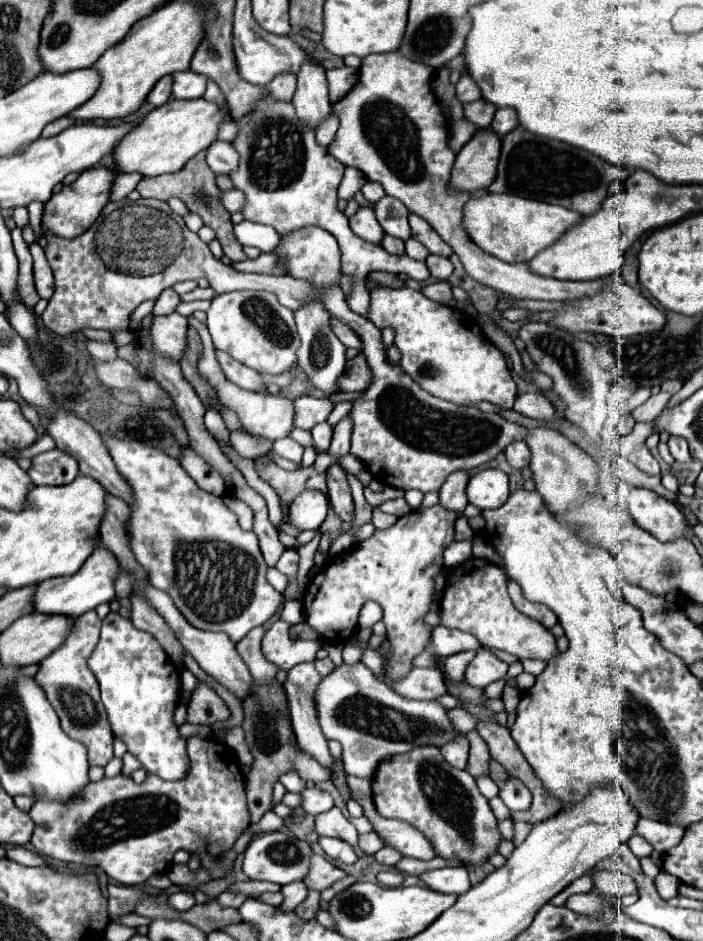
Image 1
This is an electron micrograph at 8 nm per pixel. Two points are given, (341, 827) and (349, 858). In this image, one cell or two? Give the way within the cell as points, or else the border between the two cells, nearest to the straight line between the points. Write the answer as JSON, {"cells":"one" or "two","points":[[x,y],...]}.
{"cells":"two","points":[[319,835],[338,837],[340,840],[345,840],[350,846],[354,847],[360,858]]}

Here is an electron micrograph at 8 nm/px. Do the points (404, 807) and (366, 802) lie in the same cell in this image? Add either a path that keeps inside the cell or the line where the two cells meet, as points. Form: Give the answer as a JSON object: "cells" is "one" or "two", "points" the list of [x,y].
{"cells":"two","points":[[371,796],[376,810],[384,818],[407,822],[420,830],[424,836],[427,836],[432,846],[436,849],[437,856]]}

